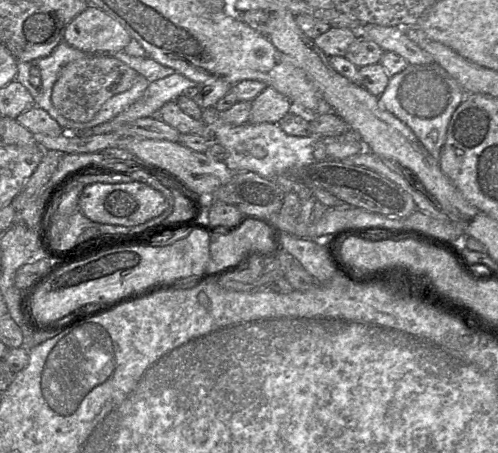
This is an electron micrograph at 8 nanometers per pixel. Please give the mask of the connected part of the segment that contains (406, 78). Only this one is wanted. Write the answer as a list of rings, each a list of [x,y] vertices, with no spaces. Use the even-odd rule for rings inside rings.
[[[437,63],[408,64],[403,71],[390,77],[379,101],[387,111],[404,122],[439,161],[452,115],[467,94],[459,82]]]

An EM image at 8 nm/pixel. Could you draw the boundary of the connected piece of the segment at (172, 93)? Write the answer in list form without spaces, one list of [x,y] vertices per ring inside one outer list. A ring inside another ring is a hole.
[[[180,73],[149,83],[144,95],[116,117],[119,121],[133,121],[138,118],[158,116],[159,110],[168,102],[176,101],[190,87],[198,85]]]

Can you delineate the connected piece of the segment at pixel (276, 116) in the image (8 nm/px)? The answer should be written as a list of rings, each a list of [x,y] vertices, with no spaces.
[[[267,87],[252,100],[248,123],[278,123],[291,109],[291,101],[273,87]]]

